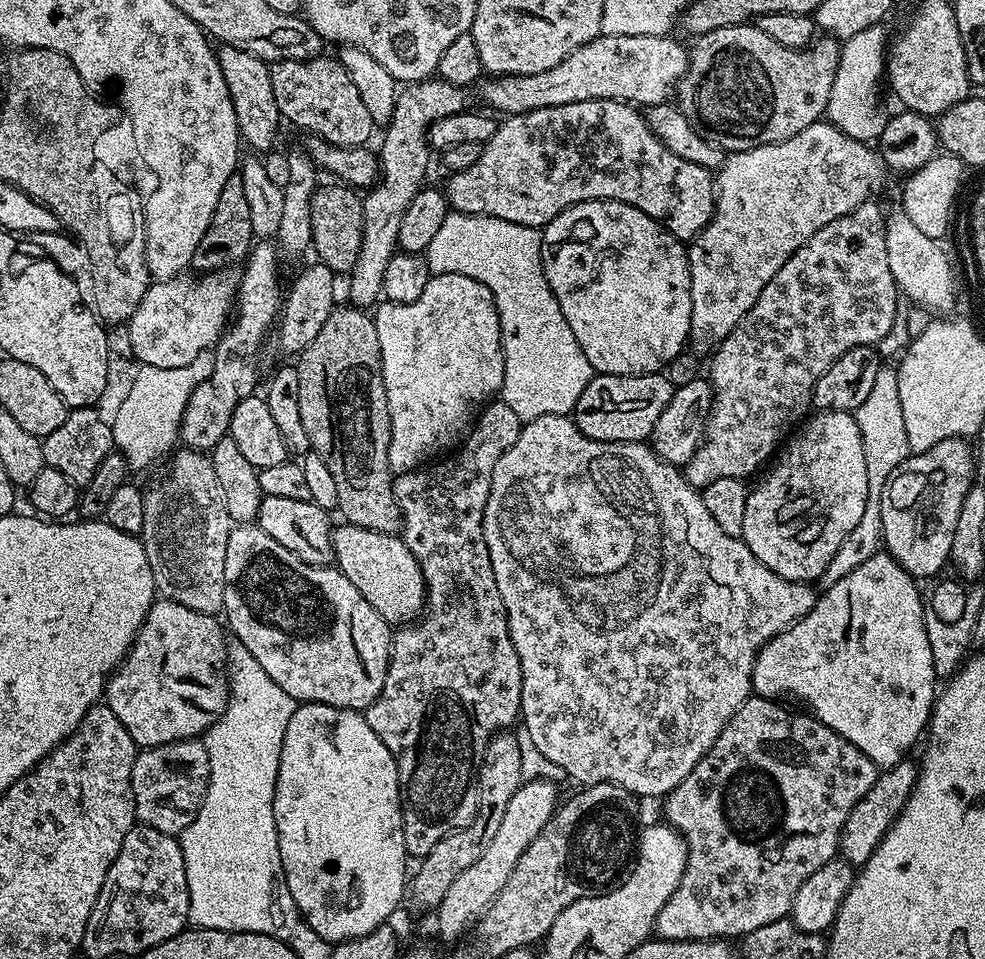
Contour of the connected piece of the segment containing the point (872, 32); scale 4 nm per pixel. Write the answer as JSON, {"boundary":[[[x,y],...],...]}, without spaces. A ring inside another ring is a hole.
{"boundary":[[[883,23],[875,24],[840,44],[838,74],[834,78],[834,86],[830,86],[826,116],[842,134],[855,140],[879,141],[884,129],[885,113],[876,109],[880,104],[879,84],[882,84],[886,72],[886,64],[882,59],[884,27]]]}

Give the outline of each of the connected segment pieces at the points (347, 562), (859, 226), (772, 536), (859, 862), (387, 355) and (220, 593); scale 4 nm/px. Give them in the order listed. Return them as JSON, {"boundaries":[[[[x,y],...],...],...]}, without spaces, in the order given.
{"boundaries":[[[[340,522],[332,530],[332,555],[335,567],[354,582],[358,594],[362,594],[390,626],[411,624],[424,611],[424,599],[428,597],[424,575],[399,535]]],[[[869,202],[860,204],[850,214],[822,226],[822,230],[818,230],[818,234],[814,234],[808,239],[784,263],[782,270],[778,270],[778,274],[774,278],[770,278],[770,282],[766,282],[766,290],[762,290],[758,302],[754,302],[754,306],[749,312],[734,325],[728,337],[716,345],[711,353],[711,356],[713,355],[712,369],[706,373],[707,379],[712,385],[712,409],[708,415],[708,425],[704,428],[704,438],[701,440],[698,450],[690,458],[690,462],[683,465],[682,468],[684,477],[693,488],[702,490],[706,486],[710,486],[710,482],[718,482],[718,478],[744,480],[748,478],[751,472],[758,471],[767,462],[768,455],[772,451],[775,453],[781,447],[781,445],[779,446],[780,439],[784,435],[787,437],[793,431],[792,424],[797,423],[796,425],[799,425],[802,417],[809,411],[807,408],[810,408],[812,404],[812,391],[818,382],[818,378],[822,378],[822,374],[826,374],[826,370],[830,370],[830,366],[834,366],[834,362],[838,362],[838,358],[842,358],[842,354],[846,354],[846,350],[850,350],[854,346],[866,346],[867,344],[879,345],[879,340],[884,340],[891,334],[892,327],[896,324],[896,296],[898,297],[898,289],[894,282],[894,274],[890,274],[890,258],[886,258],[885,223],[885,209],[880,209],[876,202]]],[[[817,411],[815,415],[809,415],[799,429],[801,432],[797,431],[791,437],[793,440],[788,452],[779,453],[781,456],[776,469],[756,489],[753,487],[749,491],[742,522],[742,539],[754,558],[758,558],[762,566],[770,566],[774,574],[803,584],[819,581],[826,566],[830,566],[830,558],[834,558],[838,546],[846,542],[846,534],[858,526],[866,510],[870,487],[864,443],[855,415],[851,412],[822,411]]],[[[905,758],[894,766],[883,769],[877,775],[874,786],[870,786],[870,790],[866,790],[866,794],[862,794],[862,798],[854,806],[854,810],[850,810],[850,814],[842,826],[838,849],[839,859],[853,866],[863,866],[868,861],[870,854],[874,854],[874,850],[882,842],[882,838],[888,833],[890,826],[906,806],[916,785],[917,771],[917,761]]],[[[453,272],[429,278],[426,282],[426,290],[422,290],[422,295],[414,298],[414,302],[409,304],[384,302],[375,309],[374,319],[378,330],[380,357],[382,358],[382,378],[386,386],[386,402],[390,410],[388,457],[393,473],[413,472],[416,468],[425,467],[429,462],[435,461],[441,454],[447,453],[453,446],[459,445],[467,436],[469,428],[475,424],[476,417],[484,405],[489,403],[503,389],[504,351],[502,350],[502,338],[500,337],[500,313],[501,309],[496,307],[492,292],[485,284],[474,278],[466,278],[462,274],[454,274]]],[[[181,447],[179,451],[168,468],[168,477],[164,484],[156,484],[144,492],[146,518],[142,543],[150,562],[150,570],[154,574],[157,593],[163,599],[178,602],[190,610],[216,614],[224,607],[226,542],[230,542],[234,521],[226,510],[222,486],[218,486],[218,474],[214,474],[211,455],[193,452],[185,447]]]]}

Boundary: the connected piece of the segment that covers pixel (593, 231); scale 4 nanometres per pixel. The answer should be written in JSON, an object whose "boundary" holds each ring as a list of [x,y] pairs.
{"boundary":[[[617,200],[572,204],[545,224],[540,238],[546,282],[582,346],[593,373],[601,376],[651,376],[667,369],[685,351],[692,331],[690,270],[685,241],[670,234],[659,220]]]}

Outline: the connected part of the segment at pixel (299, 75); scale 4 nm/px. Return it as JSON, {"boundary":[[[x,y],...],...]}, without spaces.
{"boundary":[[[327,54],[314,56],[310,60],[281,60],[271,65],[270,86],[274,86],[274,102],[278,102],[278,110],[285,121],[288,120],[304,134],[311,134],[343,148],[362,148],[369,143],[374,125],[370,114],[366,114],[366,106],[362,106],[362,98],[358,94],[358,86],[350,82],[350,74],[340,65],[339,59],[332,60]]]}

